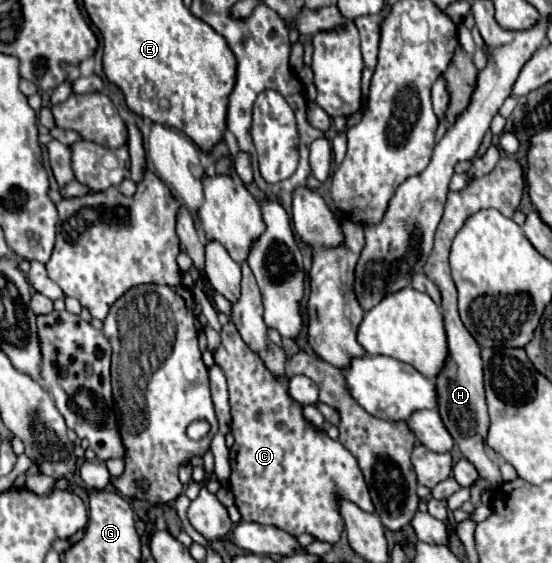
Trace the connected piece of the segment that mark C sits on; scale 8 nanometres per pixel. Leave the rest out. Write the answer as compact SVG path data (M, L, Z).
M228 321L222 327L220 337L222 337L222 345L214 353L214 361L222 367L228 381L230 407L232 407L230 431L234 435L234 447L230 449L230 465L232 465L230 491L236 497L236 507L242 515L242 521L272 525L290 535L308 533L316 541L324 541L330 545L338 543L340 533L344 529L344 521L338 513L336 493L340 497L354 501L360 509L374 513L374 505L366 481L356 463L356 457L340 441L330 439L324 431L310 429L310 425L304 421L300 413L300 405L292 401L292 397L286 391L288 379L284 381L284 385L280 385L280 381L272 381L272 377L268 377L268 371L264 369L260 357L256 357L256 353L248 349L248 345L242 341L232 321Z

